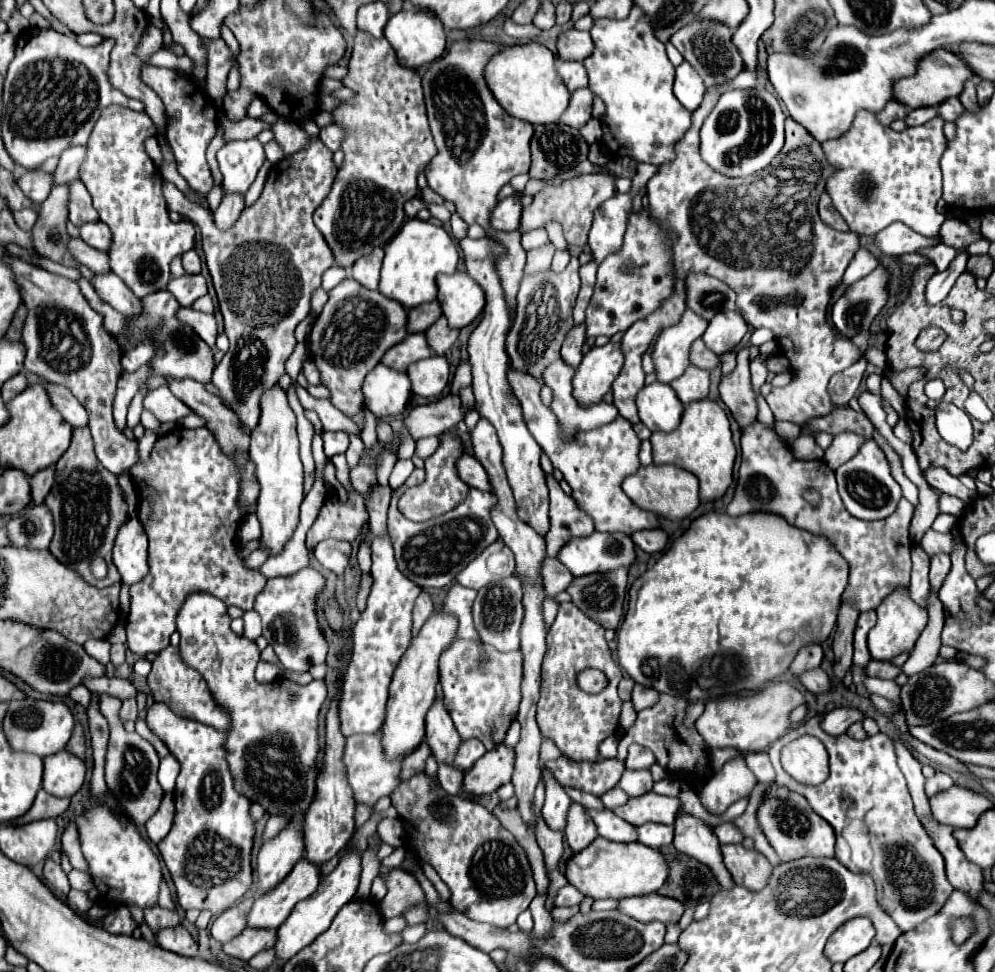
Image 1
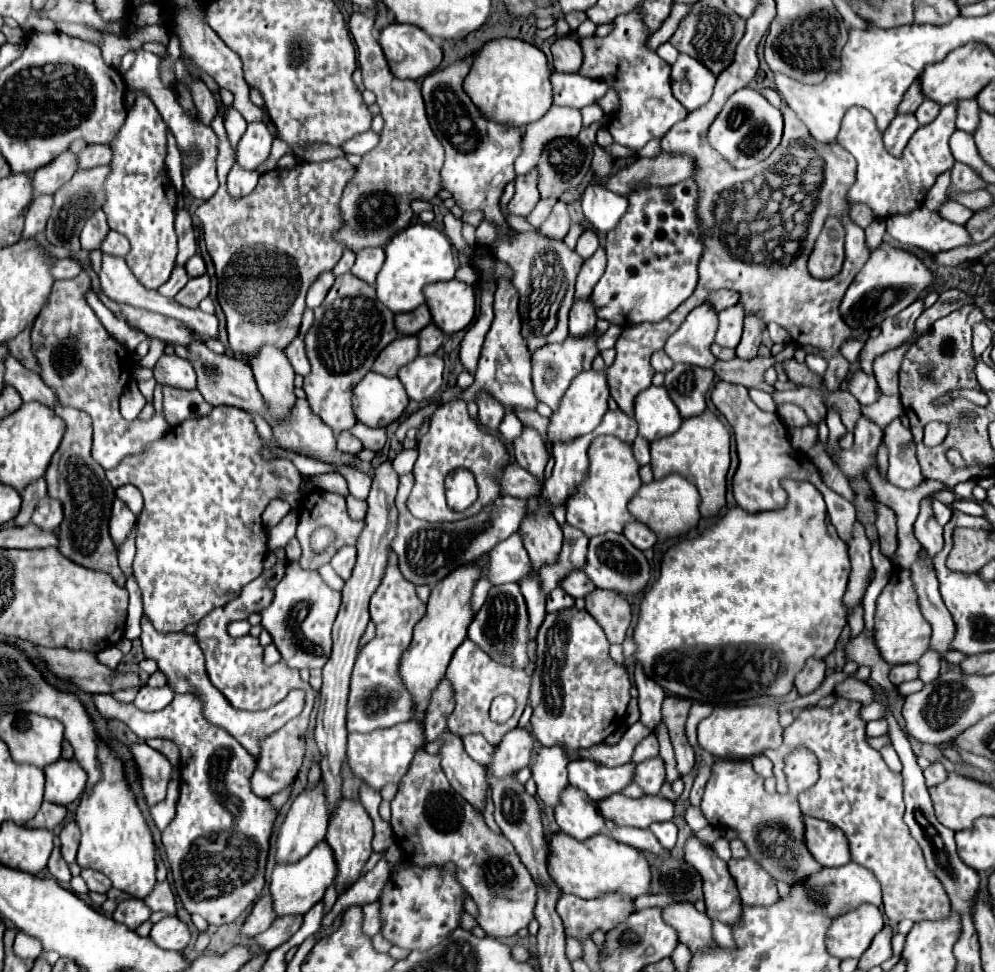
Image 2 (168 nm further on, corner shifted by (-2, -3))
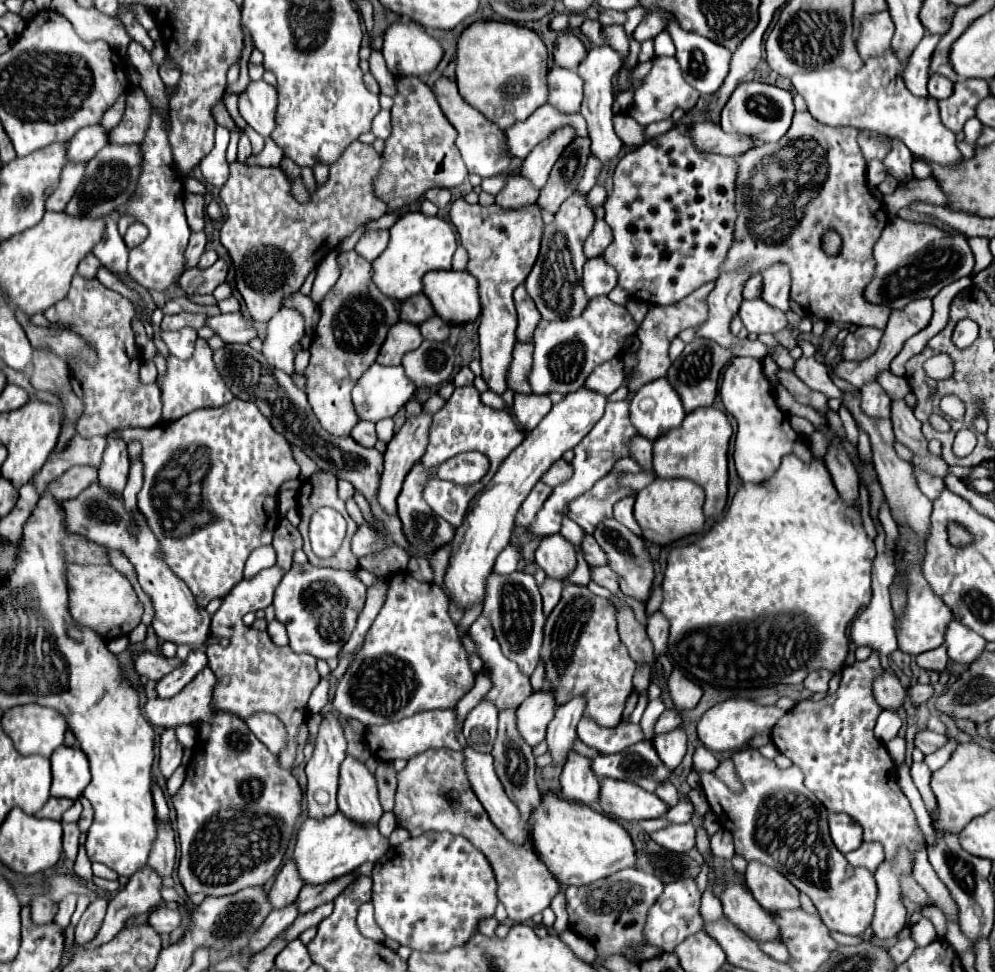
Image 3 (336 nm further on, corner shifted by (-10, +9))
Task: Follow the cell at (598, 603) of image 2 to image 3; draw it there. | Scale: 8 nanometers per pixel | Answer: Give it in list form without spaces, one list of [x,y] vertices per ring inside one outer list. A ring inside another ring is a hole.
[[[620,606],[616,612],[616,620],[618,620],[620,640],[626,644],[630,658],[634,658],[636,662],[648,662],[652,666],[654,664],[654,650],[650,648],[646,628],[636,620],[632,608]]]

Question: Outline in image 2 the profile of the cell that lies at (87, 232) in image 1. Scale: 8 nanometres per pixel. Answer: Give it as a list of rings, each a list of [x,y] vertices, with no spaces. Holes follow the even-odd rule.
[[[110,232],[110,234],[106,236],[106,240],[102,242],[102,252],[114,254],[114,256],[126,256],[126,254],[130,252],[126,236],[122,236],[122,234],[118,234],[118,232]]]

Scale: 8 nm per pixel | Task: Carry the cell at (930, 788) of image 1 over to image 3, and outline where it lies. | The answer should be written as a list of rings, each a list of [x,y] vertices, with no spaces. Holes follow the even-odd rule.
[[[932,730],[918,732],[918,736],[916,736],[916,748],[920,748],[924,754],[932,754],[932,752],[936,752],[936,750],[942,748],[946,742],[948,742],[946,736],[936,734],[936,732],[932,732]]]

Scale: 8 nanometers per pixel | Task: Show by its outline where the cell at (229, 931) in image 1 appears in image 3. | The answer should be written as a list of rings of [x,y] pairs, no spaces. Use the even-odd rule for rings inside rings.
[[[288,860],[284,864],[284,868],[278,872],[274,886],[268,892],[268,900],[272,904],[272,908],[284,908],[288,904],[292,904],[302,888],[302,880],[298,880],[298,872],[294,872],[294,862]]]

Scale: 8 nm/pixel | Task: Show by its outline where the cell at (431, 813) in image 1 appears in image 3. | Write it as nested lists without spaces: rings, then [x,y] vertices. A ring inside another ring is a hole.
[[[440,748],[410,758],[406,768],[398,772],[394,816],[398,826],[406,828],[410,836],[422,836],[424,832],[450,832],[470,840],[490,860],[498,882],[498,900],[504,904],[508,920],[514,920],[514,924],[526,922],[548,908],[558,894],[558,880],[548,872],[536,852],[528,846],[516,846],[510,842],[486,816],[486,810],[476,800],[466,780],[466,772],[462,772],[462,752]]]

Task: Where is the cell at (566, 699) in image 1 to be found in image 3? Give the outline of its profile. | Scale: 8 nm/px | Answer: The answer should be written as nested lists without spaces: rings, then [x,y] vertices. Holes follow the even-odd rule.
[[[566,584],[560,602],[546,618],[540,656],[546,668],[546,686],[556,706],[584,696],[586,718],[606,728],[614,728],[622,722],[626,698],[634,690],[632,676],[636,664],[618,638],[616,606],[612,602],[594,596],[586,586]]]

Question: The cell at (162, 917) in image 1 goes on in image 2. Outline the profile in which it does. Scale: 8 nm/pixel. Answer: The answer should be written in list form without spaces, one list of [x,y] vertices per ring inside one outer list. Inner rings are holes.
[[[168,880],[156,882],[154,888],[152,888],[152,892],[150,892],[150,896],[146,896],[144,902],[146,902],[146,904],[150,906],[150,910],[154,910],[154,912],[166,910],[166,912],[170,912],[172,916],[176,914],[176,908],[174,908],[174,894],[172,894],[172,890],[170,890]]]

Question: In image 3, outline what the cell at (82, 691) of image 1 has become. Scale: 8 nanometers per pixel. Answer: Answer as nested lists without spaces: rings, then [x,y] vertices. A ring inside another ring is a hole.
[[[204,668],[186,688],[182,688],[182,692],[178,692],[178,696],[168,700],[150,698],[144,706],[144,714],[153,727],[176,728],[196,724],[198,740],[192,748],[192,760],[186,766],[186,780],[180,792],[172,798],[180,836],[178,878],[188,894],[202,892],[204,896],[232,896],[250,886],[264,886],[280,868],[300,814],[302,790],[292,772],[278,768],[278,758],[256,736],[250,736],[242,718],[236,714],[218,714],[212,708],[216,682],[218,680],[210,668]],[[236,814],[244,814],[242,822],[240,818],[234,818]],[[240,826],[246,826],[246,830]]]

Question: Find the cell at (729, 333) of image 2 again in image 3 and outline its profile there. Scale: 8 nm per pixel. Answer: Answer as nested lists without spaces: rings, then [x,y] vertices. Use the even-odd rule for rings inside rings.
[[[760,298],[744,300],[740,304],[738,316],[740,316],[744,328],[754,334],[776,334],[786,328],[784,312],[778,312],[776,308],[762,304]]]

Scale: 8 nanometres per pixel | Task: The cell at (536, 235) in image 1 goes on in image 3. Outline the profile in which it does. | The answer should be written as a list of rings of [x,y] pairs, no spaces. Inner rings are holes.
[[[506,174],[504,176],[494,176],[494,178],[486,178],[486,180],[482,180],[482,190],[490,192],[492,196],[496,196],[506,186],[506,182],[508,182]]]

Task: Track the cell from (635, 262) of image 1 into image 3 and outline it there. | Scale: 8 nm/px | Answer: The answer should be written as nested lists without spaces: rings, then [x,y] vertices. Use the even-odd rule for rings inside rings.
[[[686,126],[672,128],[666,134],[660,134],[660,136],[652,138],[652,140],[644,142],[642,146],[634,148],[624,158],[620,158],[620,162],[616,166],[616,172],[614,172],[614,192],[604,202],[606,222],[608,222],[608,226],[614,232],[614,242],[606,250],[604,260],[610,266],[614,266],[614,270],[618,272],[618,286],[622,290],[626,290],[632,300],[640,300],[640,302],[646,302],[646,304],[668,306],[668,304],[680,302],[684,296],[688,296],[690,292],[694,292],[702,284],[706,284],[710,280],[716,280],[718,278],[718,266],[722,264],[722,258],[726,258],[726,252],[728,252],[728,248],[732,244],[734,220],[736,220],[736,212],[734,212],[734,158],[708,156],[708,154],[702,154],[702,152],[694,152],[694,146],[690,146],[690,138],[686,138],[686,130],[688,130]]]

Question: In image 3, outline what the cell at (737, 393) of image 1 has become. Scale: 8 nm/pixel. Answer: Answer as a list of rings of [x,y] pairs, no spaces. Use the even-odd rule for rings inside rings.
[[[776,264],[774,268],[768,268],[764,274],[764,290],[762,300],[774,308],[780,308],[782,312],[790,310],[790,274],[782,264]]]

